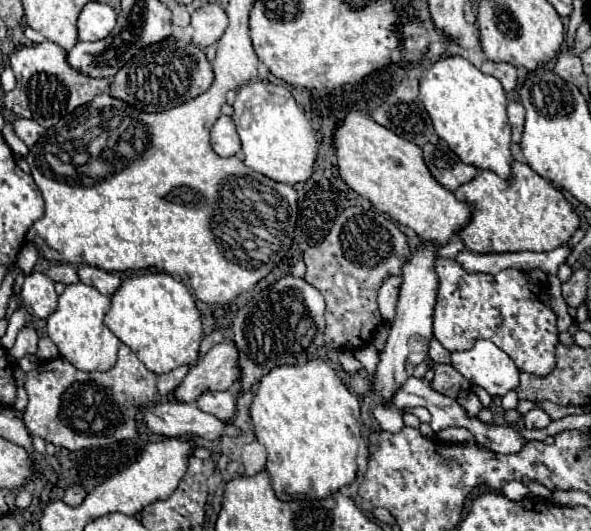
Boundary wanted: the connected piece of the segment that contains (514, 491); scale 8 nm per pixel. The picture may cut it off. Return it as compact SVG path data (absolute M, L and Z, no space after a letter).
M508 482L508 484L502 488L502 492L504 492L504 496L506 496L508 500L514 500L514 502L532 496L530 490L528 490L524 484L520 484L520 482Z

